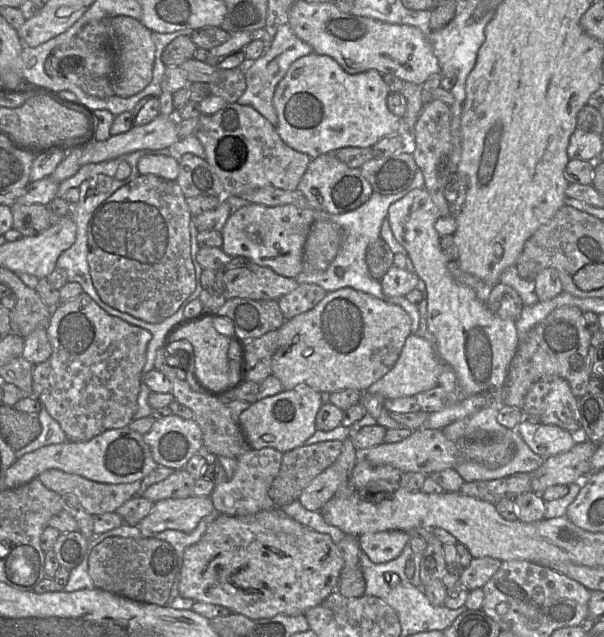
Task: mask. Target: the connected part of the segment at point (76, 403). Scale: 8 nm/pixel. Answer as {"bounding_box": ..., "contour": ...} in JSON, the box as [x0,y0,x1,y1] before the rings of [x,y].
{"bounding_box":[33,292,152,442],"contour":[[[84,292],[52,310],[46,333],[51,345],[51,355],[45,362],[33,366],[33,397],[59,423],[67,440],[86,442],[106,430],[127,427],[137,411],[141,371],[152,334],[110,316]]]}

